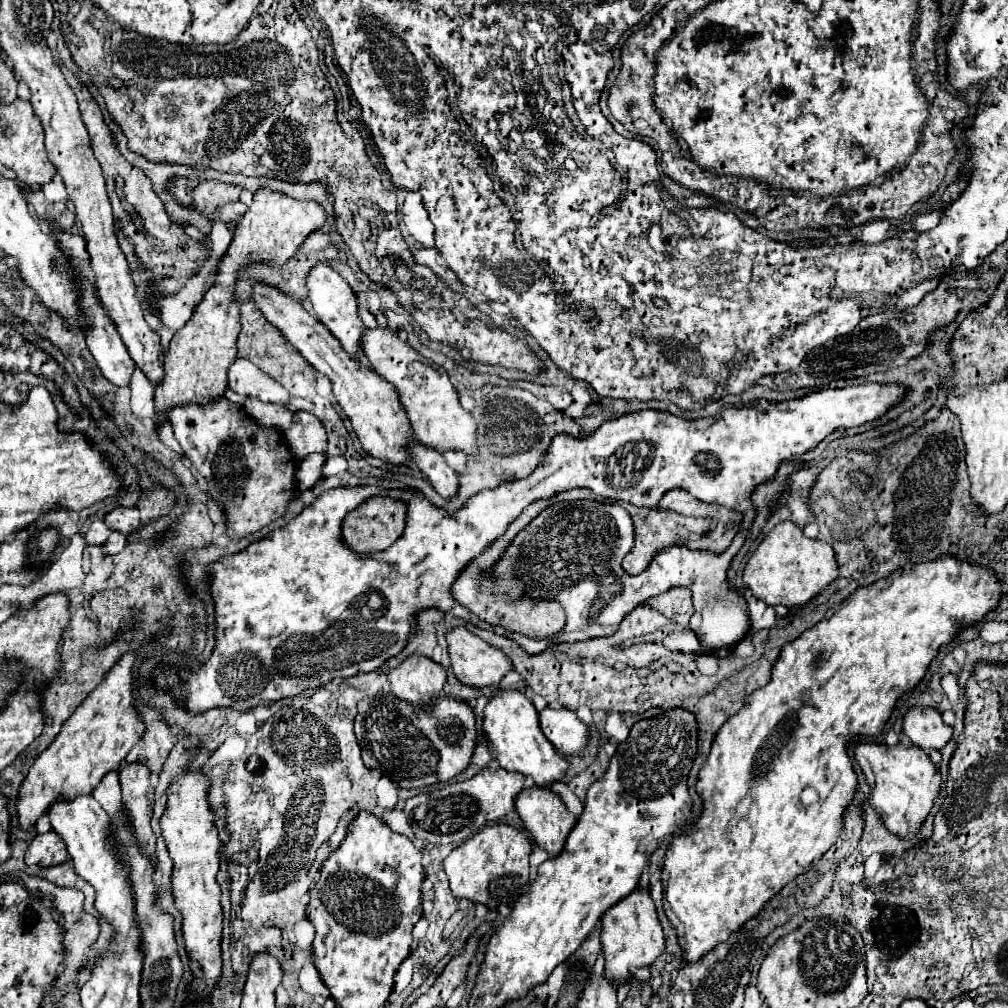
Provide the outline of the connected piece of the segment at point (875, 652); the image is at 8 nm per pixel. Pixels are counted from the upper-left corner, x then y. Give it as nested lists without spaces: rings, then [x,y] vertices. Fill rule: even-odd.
[[[940,557],[940,559],[924,561],[918,565],[904,565],[902,569],[898,569],[898,573],[890,573],[890,577],[884,577],[882,581],[876,581],[874,585],[856,589],[854,595],[844,599],[846,607],[844,607],[844,603],[840,603],[840,607],[834,609],[834,613],[830,617],[826,615],[812,629],[804,631],[798,639],[784,645],[778,661],[774,663],[774,673],[772,673],[770,683],[762,689],[756,689],[746,699],[746,705],[720,727],[720,731],[712,743],[710,755],[698,773],[698,783],[696,783],[696,791],[704,799],[704,811],[702,811],[698,823],[690,827],[692,829],[690,835],[678,835],[672,839],[672,845],[664,857],[662,885],[664,885],[664,893],[666,893],[666,903],[668,903],[664,911],[678,933],[678,943],[682,947],[684,961],[694,963],[704,953],[714,949],[718,943],[726,941],[732,931],[736,931],[740,925],[744,925],[744,921],[752,919],[768,903],[768,899],[772,899],[794,877],[806,873],[836,843],[836,839],[842,831],[842,825],[844,825],[844,813],[846,813],[846,809],[854,797],[854,791],[856,791],[856,777],[852,777],[852,761],[848,759],[848,753],[846,753],[850,741],[860,735],[878,737],[880,733],[884,733],[884,727],[894,711],[896,701],[904,693],[912,691],[922,681],[922,677],[926,675],[940,645],[954,641],[956,635],[960,633],[960,629],[982,623],[986,613],[996,611],[1000,595],[1002,595],[1002,585],[998,581],[998,575],[984,565],[974,565],[968,561],[960,561],[956,557]]]

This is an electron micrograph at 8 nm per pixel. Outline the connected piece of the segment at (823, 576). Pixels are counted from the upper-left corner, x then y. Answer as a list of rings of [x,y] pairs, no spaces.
[[[782,521],[756,547],[756,551],[752,553],[752,557],[744,567],[742,581],[746,589],[752,591],[754,597],[762,599],[772,607],[774,605],[796,607],[808,603],[836,577],[838,577],[838,565],[832,547],[824,541],[804,537],[802,529],[792,521]]]

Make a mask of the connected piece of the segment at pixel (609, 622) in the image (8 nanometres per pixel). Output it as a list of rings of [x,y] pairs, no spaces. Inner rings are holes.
[[[578,499],[554,503],[538,513],[538,517],[530,521],[530,527],[514,537],[506,547],[506,553],[502,553],[502,557],[480,575],[480,585],[482,589],[490,589],[496,597],[558,601],[562,609],[566,609],[566,625],[550,641],[532,641],[516,633],[500,635],[516,641],[526,653],[538,655],[552,643],[572,643],[614,635],[620,621],[636,609],[636,605],[676,587],[690,589],[694,609],[698,609],[706,597],[726,593],[726,571],[734,555],[740,551],[740,547],[728,547],[722,555],[714,555],[710,551],[670,547],[658,553],[640,575],[628,575],[622,569],[622,559],[632,545],[634,525],[624,507],[604,507],[604,503],[598,501]],[[594,553],[600,553],[600,557],[594,557]]]

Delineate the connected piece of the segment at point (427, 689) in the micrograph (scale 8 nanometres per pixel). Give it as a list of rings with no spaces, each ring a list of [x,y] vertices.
[[[416,653],[388,671],[388,683],[392,693],[402,701],[428,707],[442,695],[446,669],[440,663]]]

